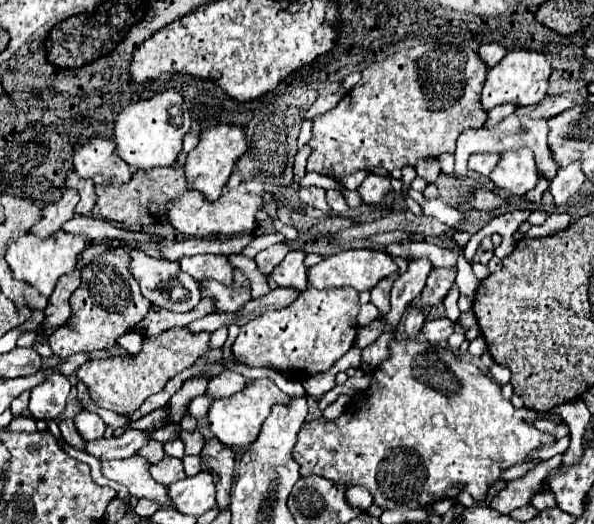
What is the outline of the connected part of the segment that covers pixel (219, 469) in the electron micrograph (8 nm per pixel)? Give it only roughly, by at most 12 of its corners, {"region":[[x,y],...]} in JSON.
{"region":[[205,440],[201,468],[215,478],[217,506],[227,508],[235,452]]}

